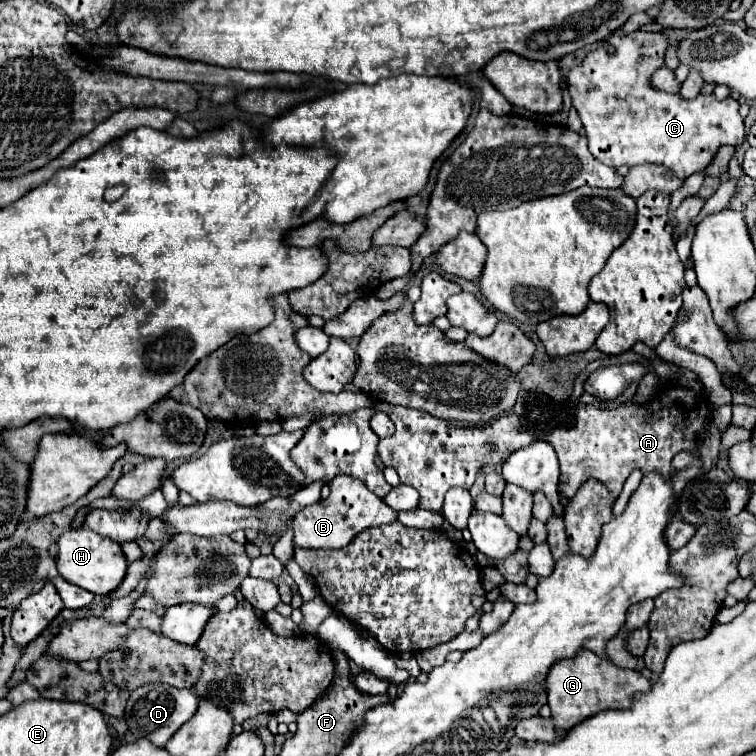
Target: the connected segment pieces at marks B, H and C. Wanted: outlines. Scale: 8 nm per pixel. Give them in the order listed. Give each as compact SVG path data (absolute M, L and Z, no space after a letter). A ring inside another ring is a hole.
M339 475L329 483L331 495L327 499L321 499L305 509L301 509L293 517L293 533L295 539L293 543L297 547L307 547L307 549L341 549L355 535L369 527L381 527L397 521L397 513L391 511L383 501L367 489L367 485L355 477L349 475Z
M71 529L59 539L57 569L61 577L73 585L79 585L95 595L107 595L119 587L127 573L127 559L117 541L101 537L91 529Z
M615 31L615 33L613 33L611 37L607 37L597 49L589 51L587 57L585 57L579 65L573 65L573 67L569 69L565 83L567 83L567 91L569 91L569 95L571 95L573 107L577 109L577 113L579 113L579 117L581 117L581 121L583 121L583 129L585 129L585 135L587 135L587 141L589 141L589 151L591 151L601 163L605 163L605 165L609 165L609 167L619 167L619 165L629 165L629 167L633 167L633 165L639 165L639 163L659 163L659 165L669 167L669 169L671 169L673 173L677 173L681 179L687 179L689 175L693 175L693 173L697 173L697 171L703 171L703 169L713 161L713 157L715 157L715 153L717 153L717 149L719 149L721 145L739 147L741 141L745 139L745 127L743 127L743 117L739 115L739 103L737 103L735 99L731 99L731 97L719 101L719 99L713 97L713 95L701 95L701 93L699 93L699 95L693 97L693 99L685 99L685 97L681 97L681 95L665 93L665 91L659 91L659 89L653 89L653 87L651 87L651 77L653 77L653 73L655 73L659 67L663 67L663 63L665 63L665 49L667 49L667 45L669 45L669 37L663 35L663 33L633 31L633 33L625 35L625 33L621 33L621 31Z

